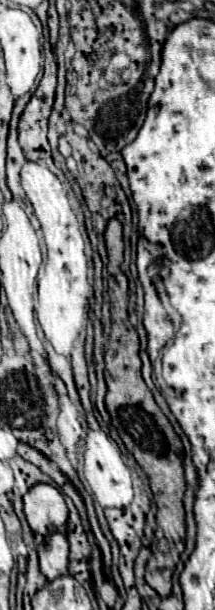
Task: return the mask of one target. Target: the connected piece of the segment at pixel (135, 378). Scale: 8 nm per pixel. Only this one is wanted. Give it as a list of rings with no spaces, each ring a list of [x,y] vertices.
[[[113,217],[109,219],[105,227],[105,243],[107,243],[107,271],[109,271],[109,293],[111,293],[111,335],[107,343],[105,353],[105,381],[107,381],[107,397],[105,397],[105,407],[111,415],[111,423],[117,429],[121,441],[125,447],[133,453],[135,461],[139,467],[149,475],[151,481],[151,491],[155,495],[157,505],[155,538],[158,541],[165,538],[172,544],[177,543],[177,547],[183,547],[185,539],[185,521],[183,521],[183,507],[181,507],[181,497],[185,493],[185,479],[183,479],[183,463],[181,463],[181,453],[183,453],[183,443],[173,431],[169,419],[163,415],[163,411],[157,407],[151,391],[147,389],[143,377],[141,377],[141,359],[139,359],[139,341],[135,329],[127,321],[127,295],[119,297],[115,293],[127,293],[127,277],[121,273],[121,263],[123,263],[123,233],[121,233],[121,223]]]

